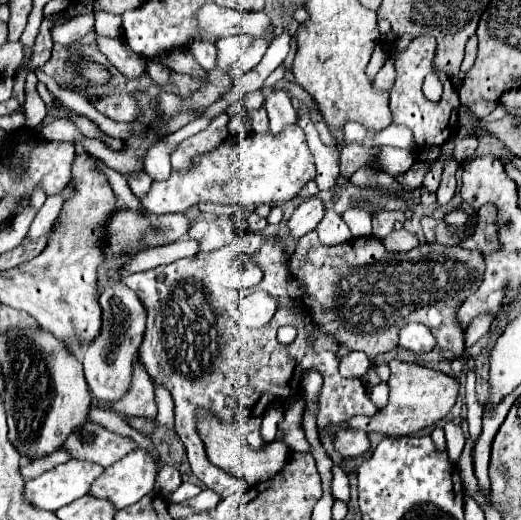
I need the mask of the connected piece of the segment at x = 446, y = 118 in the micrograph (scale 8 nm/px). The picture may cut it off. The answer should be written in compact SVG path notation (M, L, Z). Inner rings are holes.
M432 36L414 38L410 48L406 52L402 52L396 60L396 80L390 90L390 108L394 114L394 124L408 126L414 132L414 140L416 140L418 148L442 146L456 134L454 132L454 116L456 116L456 108L460 102L456 102L456 88L452 86L450 78L446 74L442 74L444 96L438 104L426 100L426 96L422 94L422 82L424 82L424 76L428 74L428 68L434 66L432 64L434 56L436 56L436 42ZM440 116L442 116L442 130L440 130L440 122L438 122Z

